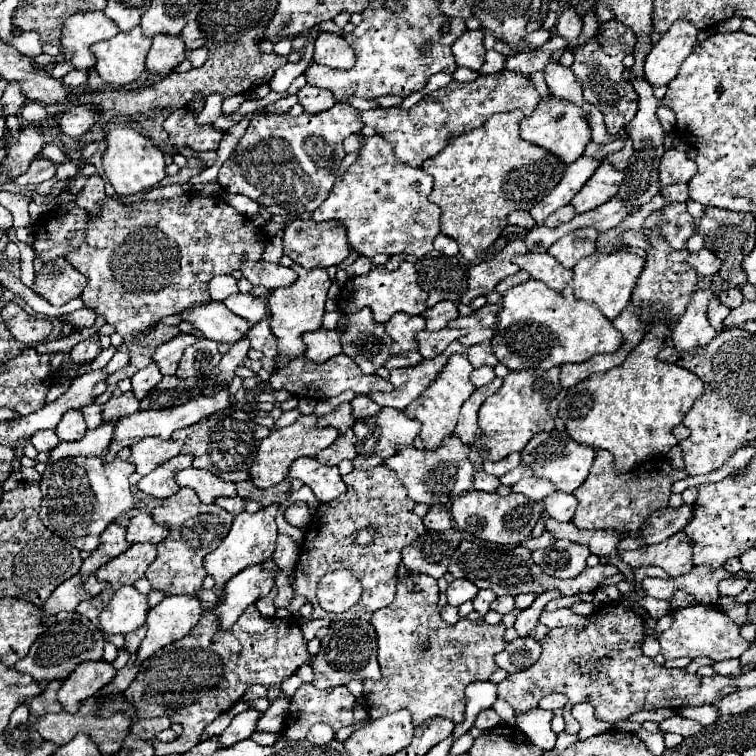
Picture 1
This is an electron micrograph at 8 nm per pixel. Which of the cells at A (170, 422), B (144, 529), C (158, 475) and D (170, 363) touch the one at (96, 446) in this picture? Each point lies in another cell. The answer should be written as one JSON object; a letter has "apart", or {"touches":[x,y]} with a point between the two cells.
{"A":{"touches":[112,436]},"B":"apart","C":"apart","D":"apart"}

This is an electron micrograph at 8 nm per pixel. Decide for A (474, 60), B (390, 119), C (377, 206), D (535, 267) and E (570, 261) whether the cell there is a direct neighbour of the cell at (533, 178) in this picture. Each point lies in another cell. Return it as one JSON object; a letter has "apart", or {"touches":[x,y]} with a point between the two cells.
{"A":"apart","B":{"touches":[473,129]},"C":{"touches":[429,196]},"D":"apart","E":"apart"}

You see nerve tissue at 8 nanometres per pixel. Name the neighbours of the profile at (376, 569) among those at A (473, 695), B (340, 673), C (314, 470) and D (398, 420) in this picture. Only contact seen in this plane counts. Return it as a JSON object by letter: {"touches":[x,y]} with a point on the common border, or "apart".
{"A":"apart","B":{"touches":[352,619]},"C":{"touches":[338,495]},"D":{"touches":[369,469]}}

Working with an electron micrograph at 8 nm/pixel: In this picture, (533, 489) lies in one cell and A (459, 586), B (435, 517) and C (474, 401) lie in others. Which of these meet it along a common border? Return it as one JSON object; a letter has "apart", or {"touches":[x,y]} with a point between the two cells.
{"A":"apart","B":"apart","C":"apart"}

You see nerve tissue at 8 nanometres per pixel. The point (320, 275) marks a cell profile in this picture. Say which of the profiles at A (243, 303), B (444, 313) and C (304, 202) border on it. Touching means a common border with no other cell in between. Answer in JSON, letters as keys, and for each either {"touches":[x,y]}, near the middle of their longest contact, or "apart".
{"A":{"touches":[267,307]},"B":"apart","C":"apart"}

